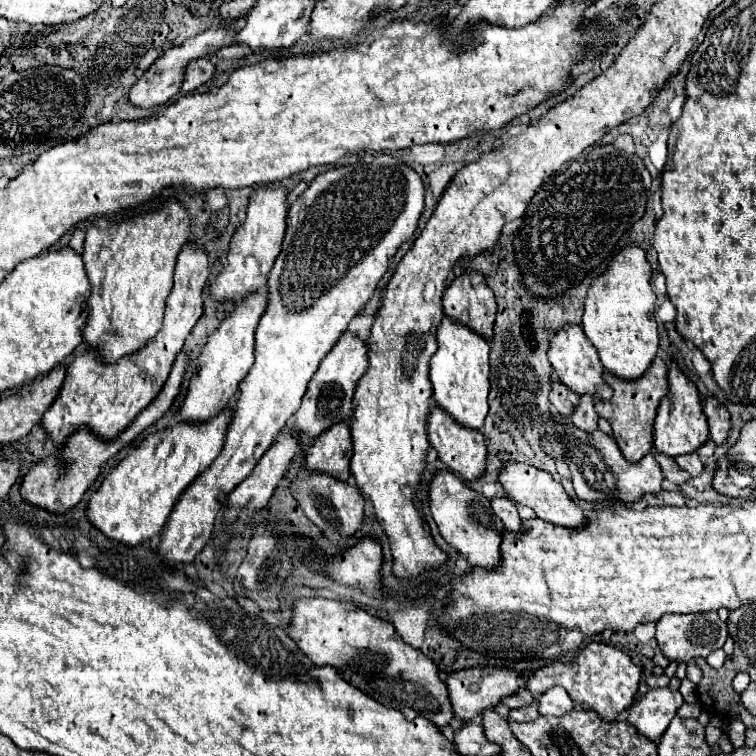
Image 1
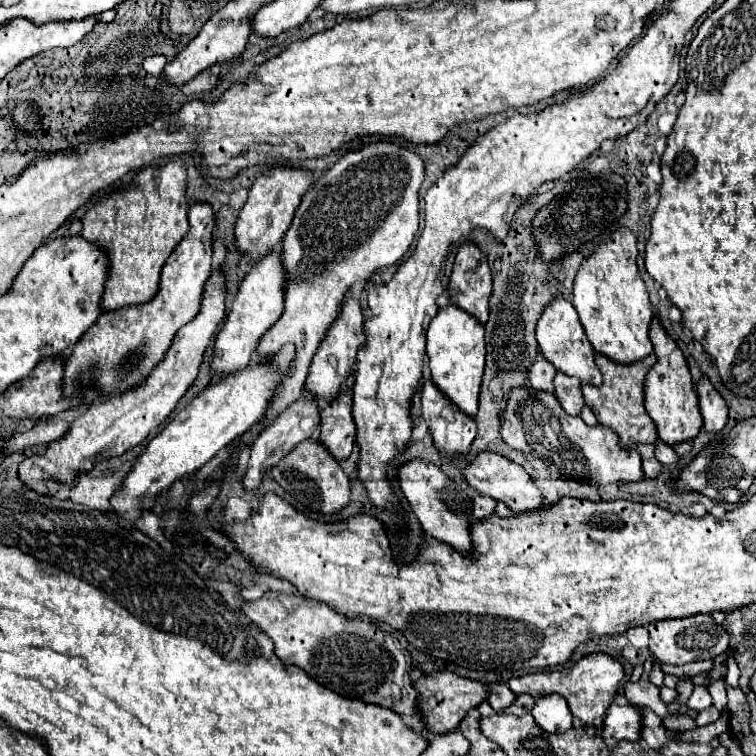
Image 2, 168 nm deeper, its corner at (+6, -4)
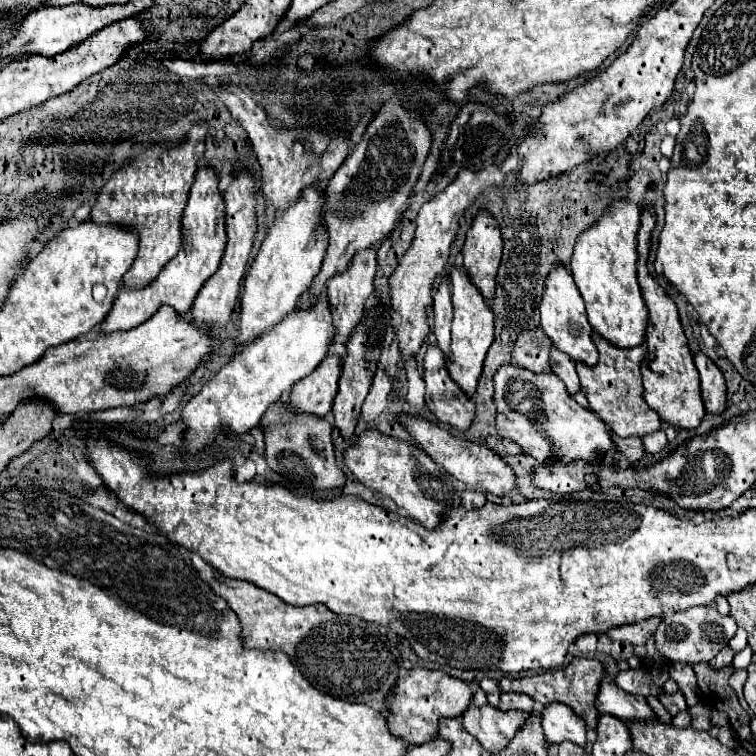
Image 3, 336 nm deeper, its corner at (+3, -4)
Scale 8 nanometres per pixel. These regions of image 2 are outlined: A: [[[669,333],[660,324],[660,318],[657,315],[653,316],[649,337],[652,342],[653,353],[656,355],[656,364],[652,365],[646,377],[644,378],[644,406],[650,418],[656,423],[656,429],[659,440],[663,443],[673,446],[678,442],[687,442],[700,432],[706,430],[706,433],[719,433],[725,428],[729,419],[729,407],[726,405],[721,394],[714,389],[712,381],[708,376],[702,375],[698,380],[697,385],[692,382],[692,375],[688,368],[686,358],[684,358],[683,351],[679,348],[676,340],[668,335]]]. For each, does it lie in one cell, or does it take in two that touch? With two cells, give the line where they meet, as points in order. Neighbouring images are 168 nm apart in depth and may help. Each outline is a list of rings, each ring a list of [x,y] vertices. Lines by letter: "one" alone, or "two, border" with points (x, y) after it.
A: two, border (696, 385), (698, 408), (703, 428)

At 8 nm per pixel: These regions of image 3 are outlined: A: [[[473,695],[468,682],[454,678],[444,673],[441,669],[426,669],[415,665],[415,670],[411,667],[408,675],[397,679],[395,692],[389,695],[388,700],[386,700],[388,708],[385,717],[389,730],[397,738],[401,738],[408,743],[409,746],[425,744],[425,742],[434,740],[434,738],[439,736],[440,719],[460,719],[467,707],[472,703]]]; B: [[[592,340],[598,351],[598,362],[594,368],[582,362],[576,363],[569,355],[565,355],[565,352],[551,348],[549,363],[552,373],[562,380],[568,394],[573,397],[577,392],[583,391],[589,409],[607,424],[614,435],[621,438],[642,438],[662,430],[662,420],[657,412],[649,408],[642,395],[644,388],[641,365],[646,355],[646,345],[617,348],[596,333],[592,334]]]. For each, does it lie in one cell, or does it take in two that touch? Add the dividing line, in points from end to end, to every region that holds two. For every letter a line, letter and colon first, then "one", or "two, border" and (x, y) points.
A: one
B: two, border (576, 363), (575, 371), (579, 378), (581, 390)

